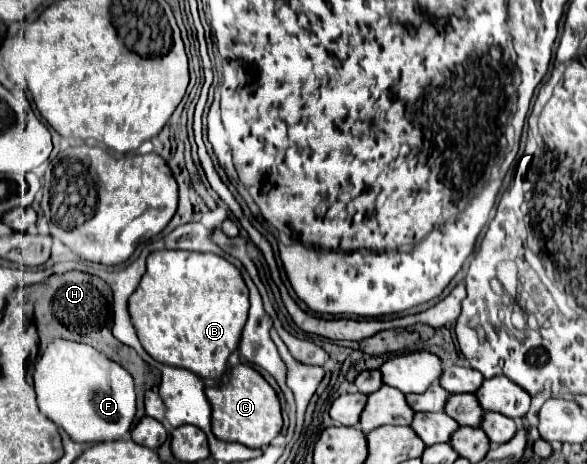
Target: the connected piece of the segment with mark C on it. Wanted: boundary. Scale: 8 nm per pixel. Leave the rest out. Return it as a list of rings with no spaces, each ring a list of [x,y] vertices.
[[[238,364],[230,370],[228,382],[214,388],[206,388],[206,396],[212,406],[212,432],[218,440],[238,442],[248,448],[260,448],[270,444],[282,428],[278,396],[252,366]]]

